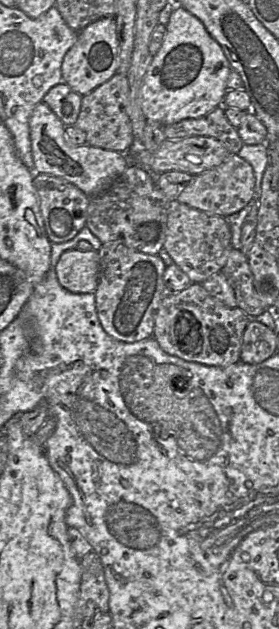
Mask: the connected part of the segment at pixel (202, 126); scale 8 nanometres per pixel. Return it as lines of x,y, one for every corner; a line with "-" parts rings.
220,106
200,118
187,118
163,126
166,139
177,140
190,136
208,136
221,142
230,154
238,155
244,143
225,116
226,106

